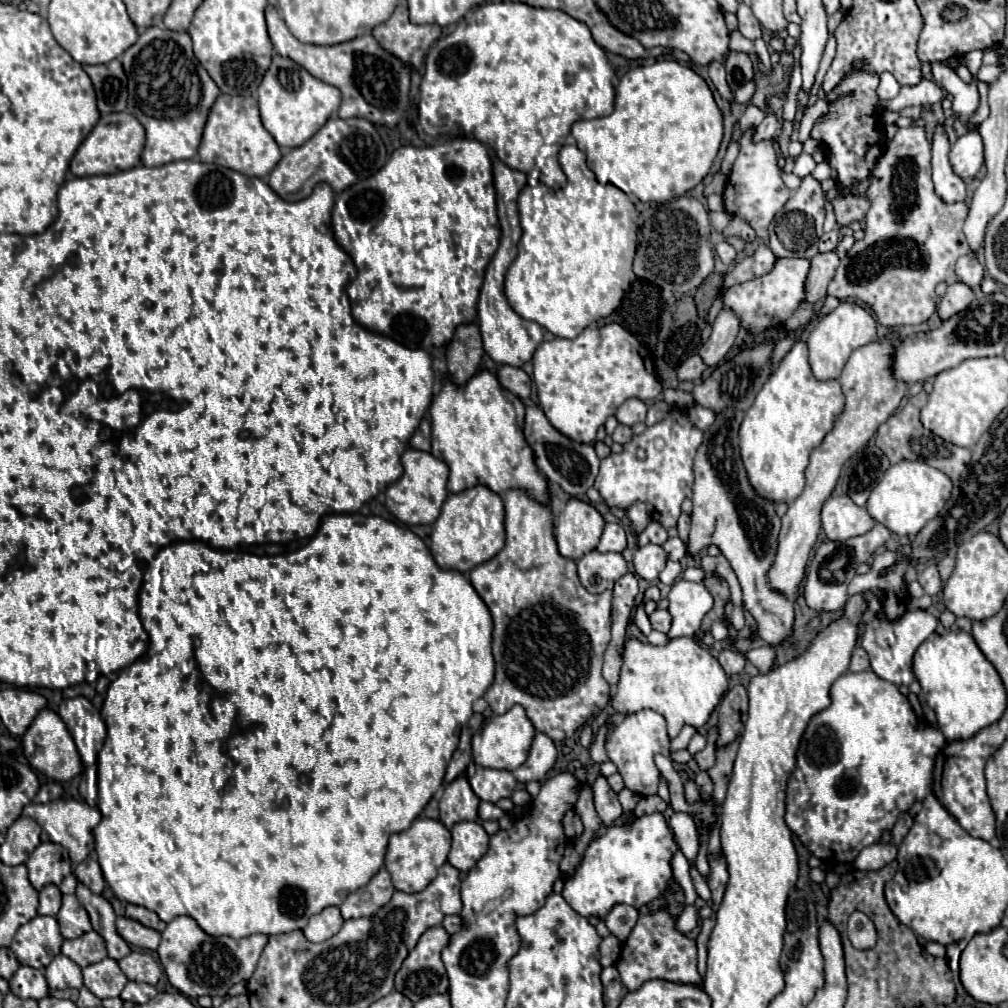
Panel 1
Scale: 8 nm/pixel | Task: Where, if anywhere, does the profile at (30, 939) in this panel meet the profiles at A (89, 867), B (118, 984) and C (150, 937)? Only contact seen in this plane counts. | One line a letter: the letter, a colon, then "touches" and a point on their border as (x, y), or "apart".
A: apart
B: apart
C: apart

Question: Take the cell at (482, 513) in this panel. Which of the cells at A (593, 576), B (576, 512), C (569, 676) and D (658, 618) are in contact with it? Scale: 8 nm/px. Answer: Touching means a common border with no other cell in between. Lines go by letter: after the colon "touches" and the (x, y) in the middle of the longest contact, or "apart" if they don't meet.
A: apart
B: apart
C: touches (504, 540)
D: apart

